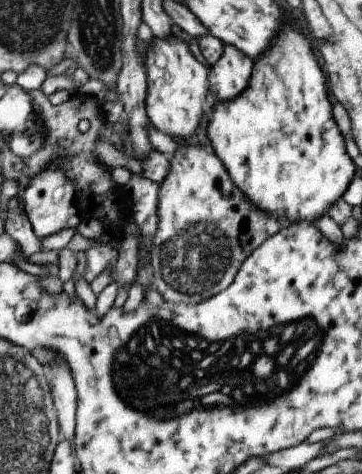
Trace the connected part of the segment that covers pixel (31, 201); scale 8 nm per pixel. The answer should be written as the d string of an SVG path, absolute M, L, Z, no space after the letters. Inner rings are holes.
M50 165L40 175L32 177L23 193L23 201L32 229L39 240L50 237L58 231L77 227L82 220L81 211L76 207L78 197L70 179L64 175L62 167Z

